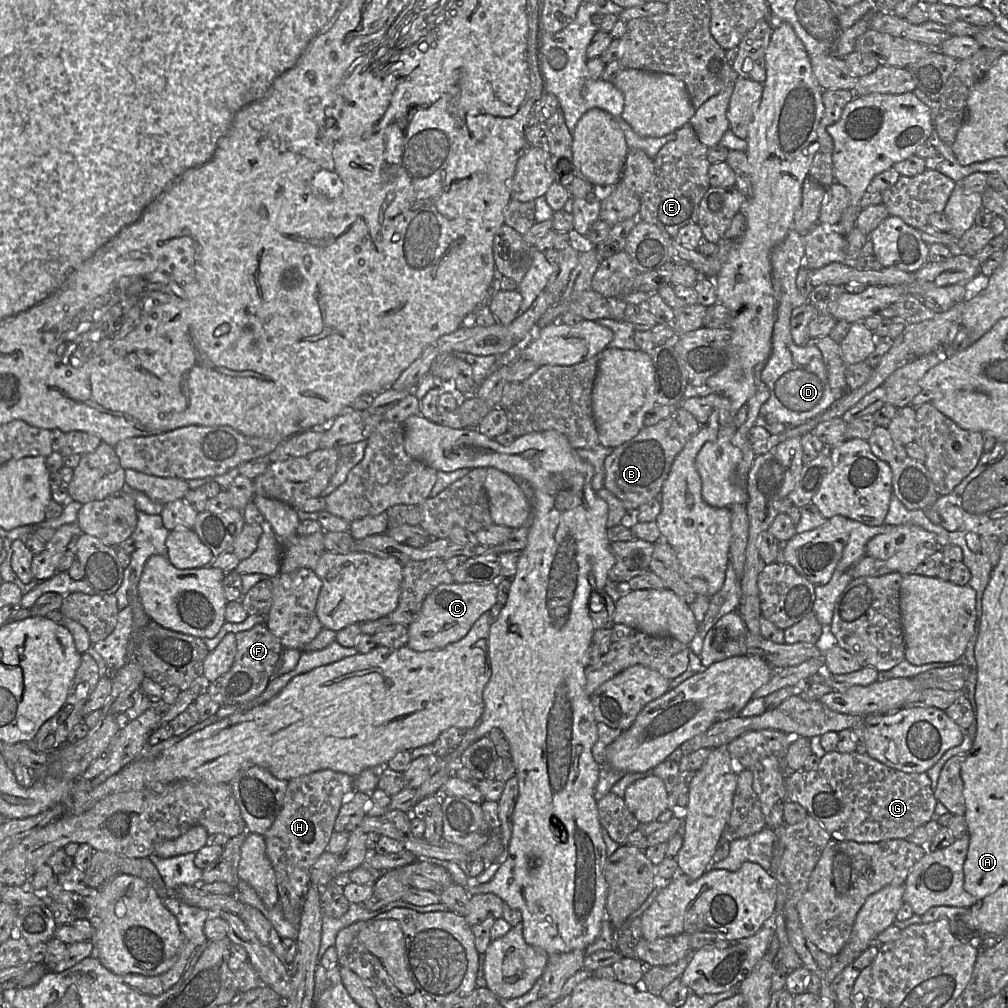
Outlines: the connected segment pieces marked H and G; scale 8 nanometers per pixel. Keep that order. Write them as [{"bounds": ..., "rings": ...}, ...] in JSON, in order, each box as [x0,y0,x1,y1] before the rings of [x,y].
[{"bounds":[263,769,355,928],"rings":[[[324,769],[288,781],[282,807],[263,835],[266,854],[275,873],[278,902],[283,916],[297,928],[303,898],[310,885],[309,869],[327,849],[339,810],[355,791],[354,778],[342,772]]]},{"bounds":[783,751,937,843],"rings":[[[857,751],[840,753],[826,752],[817,769],[811,771],[788,771],[783,761],[787,800],[799,803],[837,841],[874,843],[890,839],[906,839],[915,829],[925,826],[935,817],[937,799],[927,773],[905,773],[890,768]]]}]

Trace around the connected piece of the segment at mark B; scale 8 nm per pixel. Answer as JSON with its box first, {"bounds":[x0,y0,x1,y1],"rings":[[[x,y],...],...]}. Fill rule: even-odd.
{"bounds":[604,408,700,510],"rings":[[[682,408],[655,425],[643,427],[634,438],[614,448],[606,457],[604,488],[617,497],[626,510],[637,509],[659,497],[674,459],[699,429],[700,424],[694,416]]]}

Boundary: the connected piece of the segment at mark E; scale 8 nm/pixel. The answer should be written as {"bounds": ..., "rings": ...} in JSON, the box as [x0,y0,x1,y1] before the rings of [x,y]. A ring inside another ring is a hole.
{"bounds":[639,123,710,238],"rings":[[[688,123],[679,128],[676,138],[666,143],[654,158],[654,175],[647,191],[640,197],[639,219],[665,230],[675,238],[679,229],[697,224],[698,209],[710,188],[707,159],[708,147],[702,144]]]}

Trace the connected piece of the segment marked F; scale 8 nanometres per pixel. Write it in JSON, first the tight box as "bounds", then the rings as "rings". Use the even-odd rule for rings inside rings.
{"bounds":[204,623,283,707],"rings":[[[266,623],[257,624],[249,630],[238,632],[235,637],[237,652],[232,667],[223,676],[206,684],[207,688],[204,691],[221,706],[247,707],[251,701],[265,691],[270,680],[277,674],[283,647],[268,629]]]}

